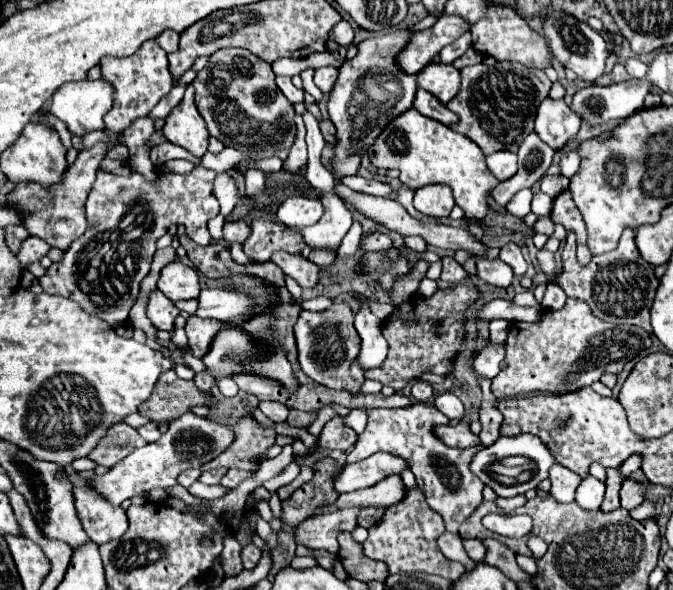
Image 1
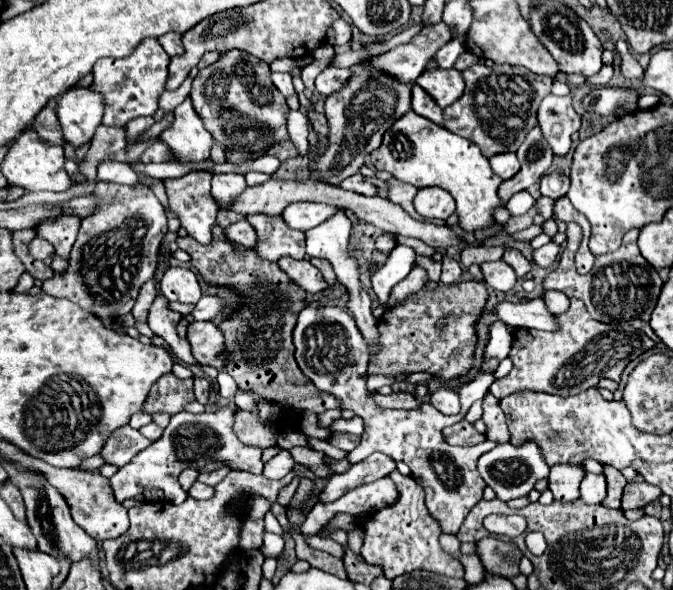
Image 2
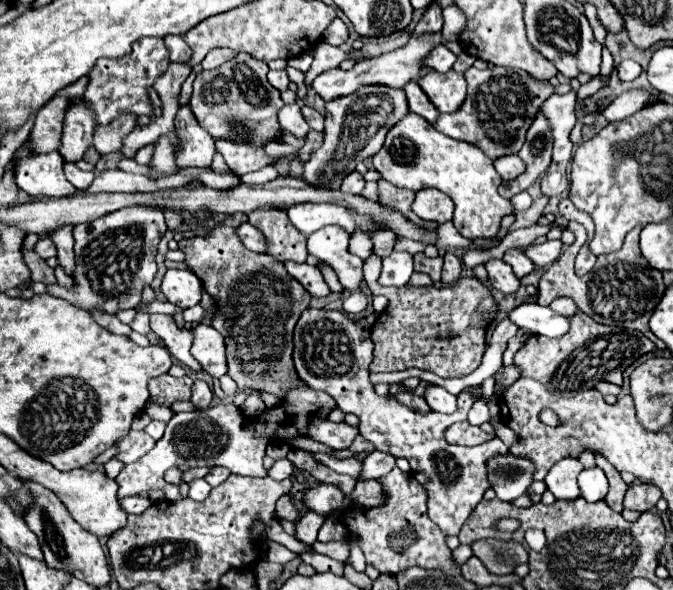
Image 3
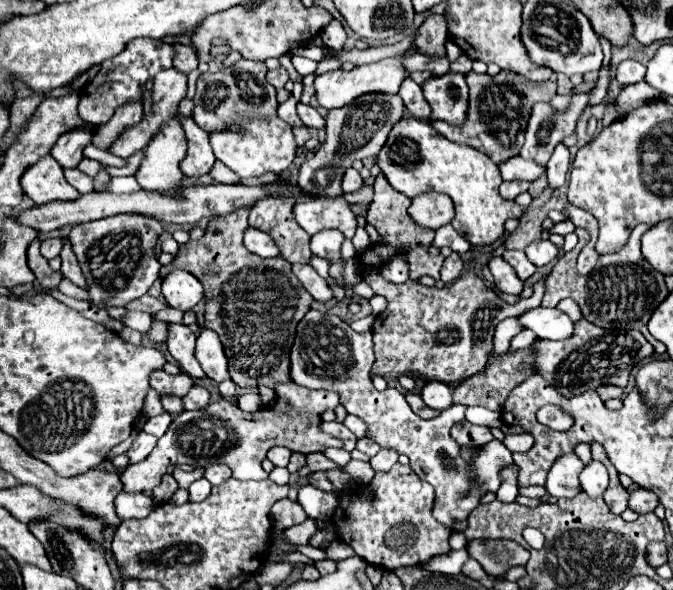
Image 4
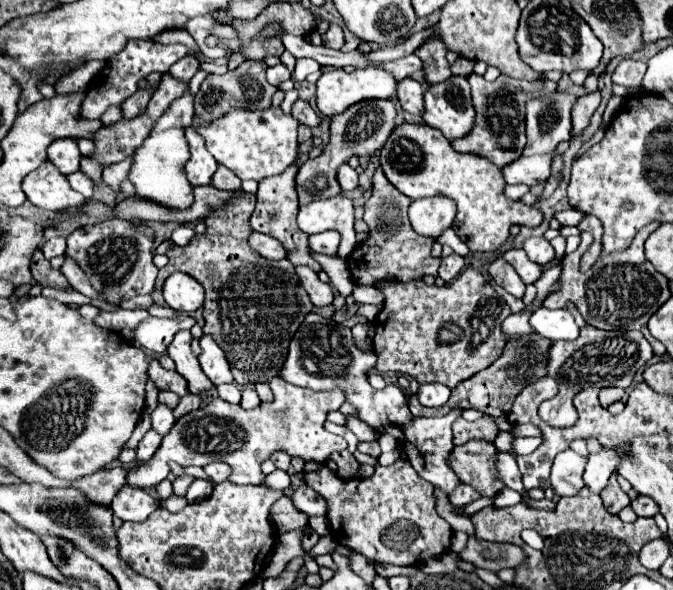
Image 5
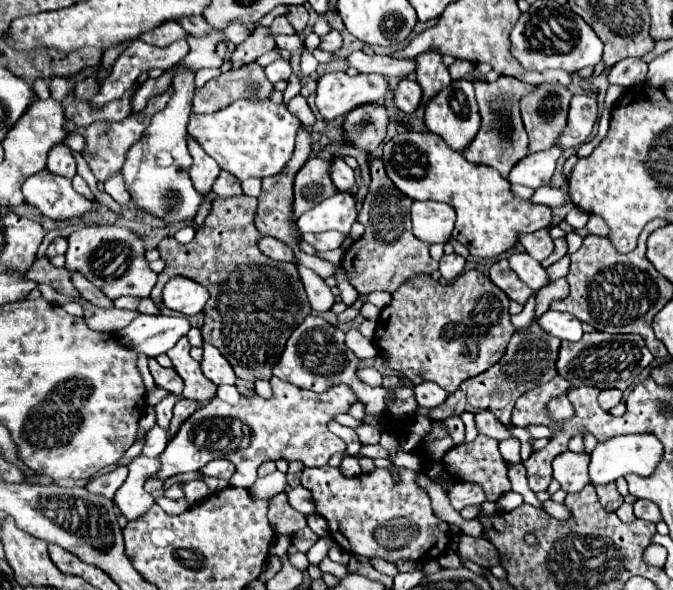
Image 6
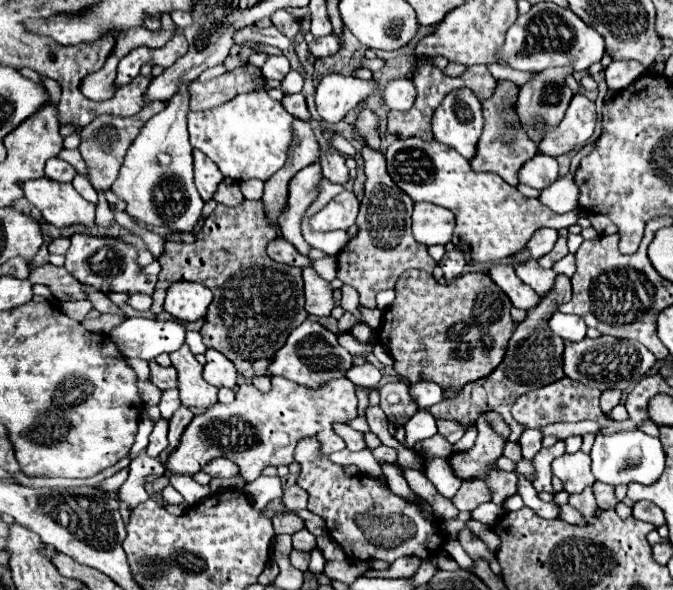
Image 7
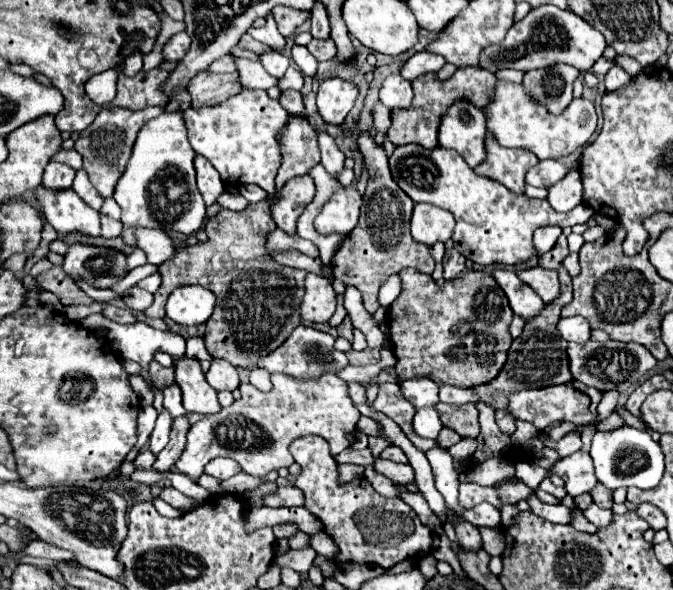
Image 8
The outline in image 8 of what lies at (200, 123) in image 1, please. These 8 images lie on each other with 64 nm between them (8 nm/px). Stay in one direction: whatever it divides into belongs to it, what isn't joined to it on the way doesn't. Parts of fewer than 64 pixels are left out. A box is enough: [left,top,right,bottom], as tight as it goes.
[194,156,224,206]

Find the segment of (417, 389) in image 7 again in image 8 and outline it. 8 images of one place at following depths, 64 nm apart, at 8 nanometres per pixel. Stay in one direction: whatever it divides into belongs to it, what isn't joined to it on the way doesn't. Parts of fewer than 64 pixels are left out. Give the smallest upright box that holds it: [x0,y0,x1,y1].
[396,376,438,408]

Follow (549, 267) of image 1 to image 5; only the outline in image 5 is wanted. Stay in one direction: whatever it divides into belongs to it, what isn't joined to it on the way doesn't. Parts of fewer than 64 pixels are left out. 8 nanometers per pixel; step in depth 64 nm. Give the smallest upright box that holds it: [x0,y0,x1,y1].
[522,236,554,266]

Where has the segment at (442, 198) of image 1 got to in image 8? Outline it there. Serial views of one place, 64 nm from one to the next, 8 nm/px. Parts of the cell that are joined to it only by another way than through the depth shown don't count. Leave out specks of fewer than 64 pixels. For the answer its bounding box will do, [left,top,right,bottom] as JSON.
[410,204,454,246]

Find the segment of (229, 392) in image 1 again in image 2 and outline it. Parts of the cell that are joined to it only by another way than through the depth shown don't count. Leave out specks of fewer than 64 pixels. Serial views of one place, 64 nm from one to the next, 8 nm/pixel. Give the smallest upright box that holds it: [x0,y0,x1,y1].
[218,370,238,398]

